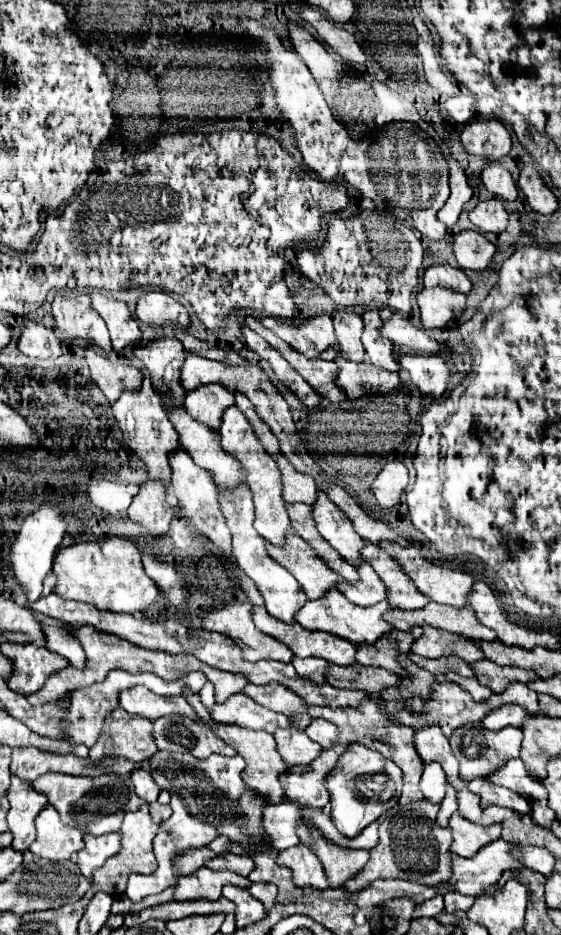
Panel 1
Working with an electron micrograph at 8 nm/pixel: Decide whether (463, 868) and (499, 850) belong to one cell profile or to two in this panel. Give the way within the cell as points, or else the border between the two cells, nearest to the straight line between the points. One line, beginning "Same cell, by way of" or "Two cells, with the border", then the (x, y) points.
Same cell, by way of (481, 863)

